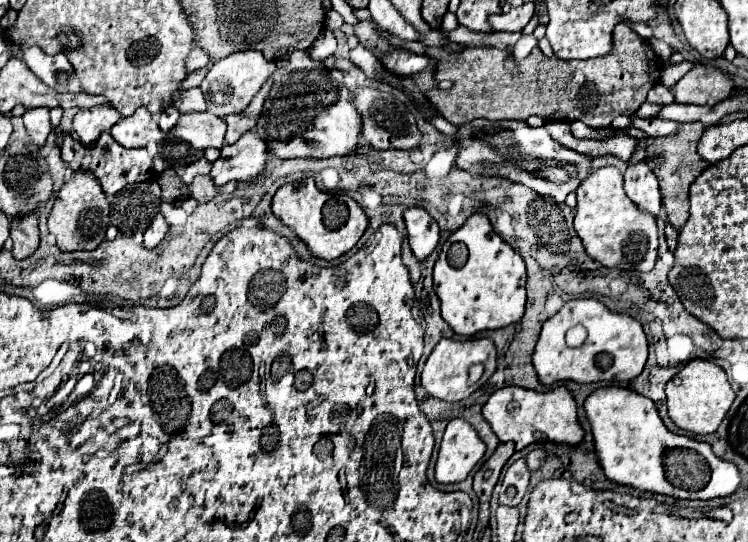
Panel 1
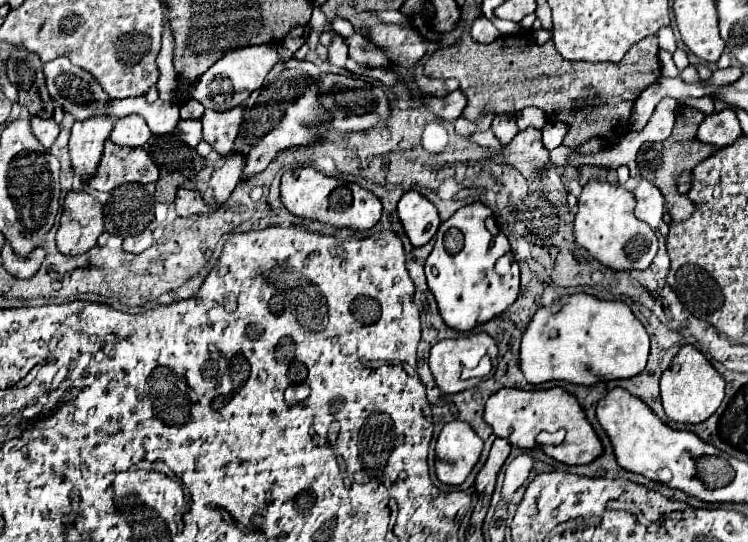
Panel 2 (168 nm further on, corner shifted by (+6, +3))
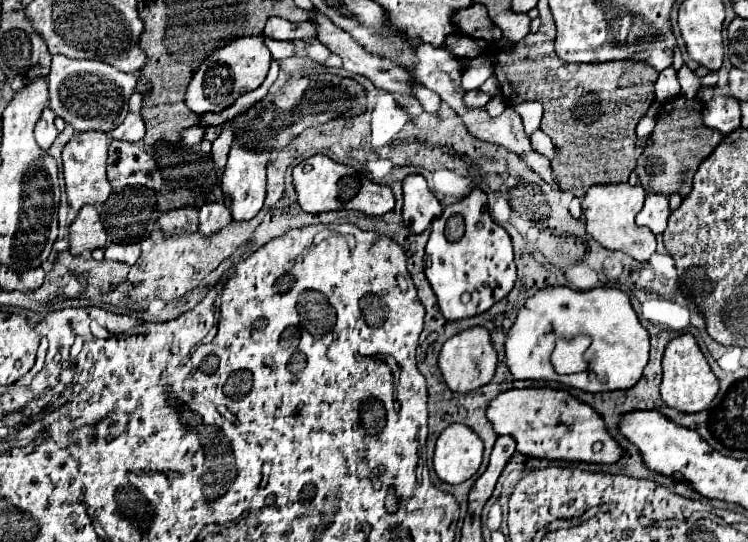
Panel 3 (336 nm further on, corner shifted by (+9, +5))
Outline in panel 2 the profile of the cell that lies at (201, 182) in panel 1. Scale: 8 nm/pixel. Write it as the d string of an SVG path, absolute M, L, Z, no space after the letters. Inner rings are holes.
M180 189L176 195L176 213L178 217L192 217L192 215L202 215L208 205L204 205L202 195L198 191L188 191Z

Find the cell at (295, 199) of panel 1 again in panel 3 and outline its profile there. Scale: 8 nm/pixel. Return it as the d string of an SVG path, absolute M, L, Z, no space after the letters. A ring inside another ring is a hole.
M313 155L305 161L301 161L299 165L295 165L293 167L293 185L297 191L299 207L307 213L347 209L347 211L361 211L369 217L379 217L379 215L385 215L387 211L391 211L395 205L395 199L393 199L393 193L389 187L373 183L363 173L359 173L355 167L335 163L325 155Z

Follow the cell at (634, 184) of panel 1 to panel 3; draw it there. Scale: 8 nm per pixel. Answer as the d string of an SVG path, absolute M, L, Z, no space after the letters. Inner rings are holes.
M647 195L643 209L637 213L637 223L649 227L653 233L663 233L669 217L669 201L663 195Z

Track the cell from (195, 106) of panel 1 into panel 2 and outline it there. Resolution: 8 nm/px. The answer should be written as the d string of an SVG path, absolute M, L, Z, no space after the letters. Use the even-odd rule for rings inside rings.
M238 105L224 113L206 109L206 113L202 117L204 141L208 141L222 157L226 157L232 151L232 143L238 135L240 123L242 123L242 113L244 113L244 107Z

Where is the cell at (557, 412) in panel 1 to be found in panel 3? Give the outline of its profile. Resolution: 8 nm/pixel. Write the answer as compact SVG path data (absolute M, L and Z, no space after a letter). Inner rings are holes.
M509 389L499 393L487 407L487 419L491 421L497 435L511 435L517 441L517 451L529 457L563 459L563 461L585 461L585 463L615 463L623 451L617 441L607 433L603 419L583 401L575 401L573 395L561 389ZM593 443L601 443L599 451L593 451Z

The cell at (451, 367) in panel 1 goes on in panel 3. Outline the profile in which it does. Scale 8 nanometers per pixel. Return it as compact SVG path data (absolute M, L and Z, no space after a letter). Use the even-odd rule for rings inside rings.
M471 327L467 331L457 333L449 341L445 341L439 353L439 369L443 373L447 387L455 393L469 393L487 385L495 375L495 365L497 365L497 351L485 327Z

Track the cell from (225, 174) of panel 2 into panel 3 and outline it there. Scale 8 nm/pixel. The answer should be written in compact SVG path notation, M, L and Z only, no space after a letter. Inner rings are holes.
M227 197L217 199L213 203L205 203L199 207L199 231L203 235L211 235L223 229L231 221L231 207L227 207Z

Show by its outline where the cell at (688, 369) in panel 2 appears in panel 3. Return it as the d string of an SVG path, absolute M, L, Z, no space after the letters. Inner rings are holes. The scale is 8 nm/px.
M683 333L675 337L663 355L663 381L661 381L661 399L667 407L683 411L683 413L699 413L711 405L719 391L719 381L713 375L705 355L695 343L693 335Z

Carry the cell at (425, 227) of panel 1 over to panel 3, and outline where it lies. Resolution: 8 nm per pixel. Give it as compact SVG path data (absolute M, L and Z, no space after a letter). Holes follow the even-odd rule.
M409 175L403 181L403 223L411 233L423 233L433 219L443 213L441 203L429 191L421 175Z

